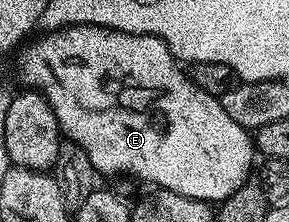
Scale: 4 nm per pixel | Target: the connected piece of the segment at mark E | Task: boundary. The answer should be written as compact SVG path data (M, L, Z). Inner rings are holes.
M96 25L63 27L59 31L50 31L42 36L42 39L34 38L28 45L20 48L21 56L17 59L17 75L25 82L22 84L26 88L41 92L41 96L51 105L59 121L62 136L68 142L79 145L79 149L83 149L87 157L91 157L91 165L95 165L95 169L102 176L134 175L135 178L142 179L145 183L154 183L152 185L154 188L179 193L183 197L203 199L210 205L224 204L225 200L231 197L231 193L235 193L235 189L250 182L252 175L249 174L253 171L253 155L255 156L255 143L250 132L243 125L237 125L231 119L230 114L223 109L218 96L199 89L199 85L191 82L182 64L170 53L169 47L159 37L133 35L130 31L116 31L110 27L96 27Z

